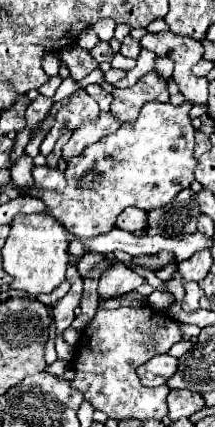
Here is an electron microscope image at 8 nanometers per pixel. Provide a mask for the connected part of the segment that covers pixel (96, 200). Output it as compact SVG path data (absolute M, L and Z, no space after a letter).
M159 101L145 103L135 123L123 123L113 135L93 143L67 163L67 187L63 193L39 191L35 185L29 191L19 187L17 191L43 199L49 213L59 219L65 229L81 237L109 231L117 215L129 205L145 211L169 205L169 201L195 179L195 129L189 119L189 109L191 103L187 101L179 107Z

